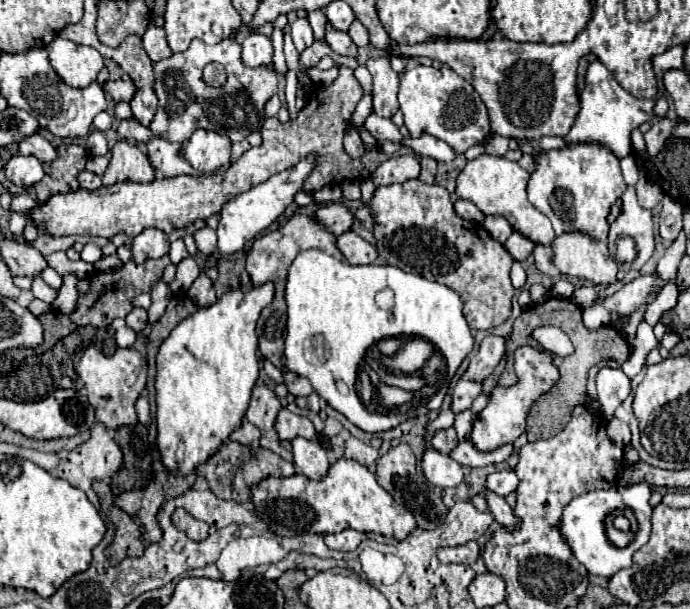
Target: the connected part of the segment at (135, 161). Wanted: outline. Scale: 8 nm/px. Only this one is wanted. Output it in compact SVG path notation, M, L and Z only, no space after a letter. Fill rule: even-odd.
M120 140L112 148L112 160L102 176L104 186L116 182L152 182L154 166L148 162L148 154L128 140Z

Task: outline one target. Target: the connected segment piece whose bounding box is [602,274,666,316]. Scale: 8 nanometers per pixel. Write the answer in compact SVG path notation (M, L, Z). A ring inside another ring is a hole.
M646 274L638 276L626 284L622 284L612 296L608 296L602 306L608 308L612 314L630 316L636 312L642 304L654 302L658 292L664 288L664 280L658 274Z

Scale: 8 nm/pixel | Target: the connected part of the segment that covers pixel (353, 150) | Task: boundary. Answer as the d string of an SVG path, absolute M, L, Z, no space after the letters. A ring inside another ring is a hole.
M350 128L343 140L345 151L354 159L365 153L365 147L356 129Z

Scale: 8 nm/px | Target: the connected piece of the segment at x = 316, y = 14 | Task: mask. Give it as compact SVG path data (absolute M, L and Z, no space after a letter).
M312 10L308 12L308 22L314 30L314 38L316 40L322 40L324 38L324 26L326 26L326 18L324 18L324 12L322 10Z

